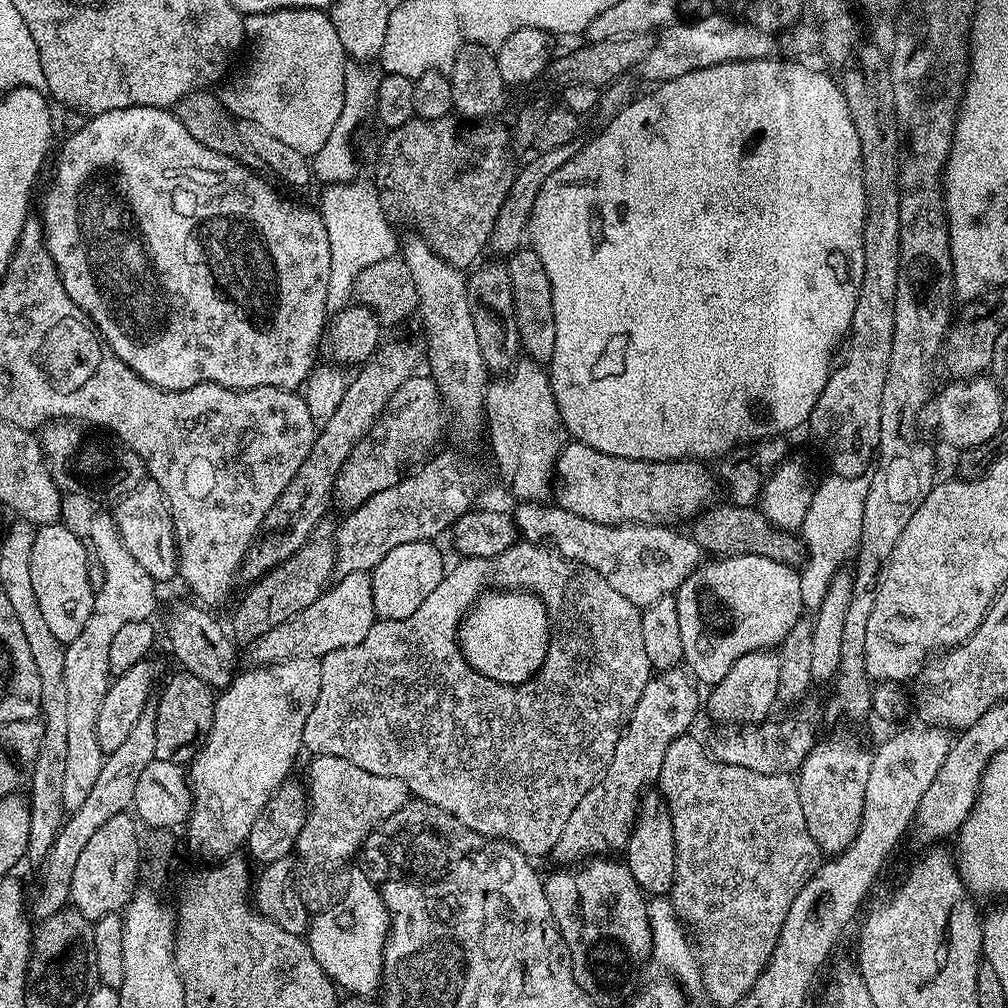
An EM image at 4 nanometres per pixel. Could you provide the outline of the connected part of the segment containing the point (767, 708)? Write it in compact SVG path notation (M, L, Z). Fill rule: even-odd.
M765 650L742 654L730 674L722 682L711 685L709 696L706 696L706 712L709 712L720 726L745 726L763 724L773 715L772 707L778 704L778 672L780 658L775 651Z

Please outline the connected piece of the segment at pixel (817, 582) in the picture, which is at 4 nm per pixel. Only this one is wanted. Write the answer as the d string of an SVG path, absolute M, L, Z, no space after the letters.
M835 474L828 476L820 486L818 484L815 487L810 508L800 529L808 559L801 569L799 585L802 602L805 609L810 612L820 609L830 582L843 565L841 563L846 559L849 561L859 548L863 507L869 490L869 480L866 476L851 477Z

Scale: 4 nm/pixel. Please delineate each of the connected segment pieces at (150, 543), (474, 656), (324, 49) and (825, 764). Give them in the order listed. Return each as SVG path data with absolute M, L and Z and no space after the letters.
M151 478L145 479L133 492L127 492L119 497L120 504L114 509L116 525L120 531L122 542L134 558L142 565L142 570L150 574L157 582L176 580L178 576L178 561L176 559L176 535L172 510L167 498L162 494L158 482Z
M488 590L460 624L460 653L476 672L499 684L522 684L544 665L552 626L540 597L531 590Z
M283 8L244 16L244 39L248 61L241 72L233 71L219 85L218 95L222 106L237 121L254 122L254 126L262 126L266 134L279 138L285 146L291 146L302 155L312 158L333 133L341 117L346 90L346 53L342 38L338 38L338 30L334 30L331 15L319 8Z
M840 736L837 740L821 739L814 745L806 762L795 777L798 798L802 802L807 829L821 853L839 856L854 842L862 822L862 802L866 802L866 782L870 778L872 752L860 748L856 740Z

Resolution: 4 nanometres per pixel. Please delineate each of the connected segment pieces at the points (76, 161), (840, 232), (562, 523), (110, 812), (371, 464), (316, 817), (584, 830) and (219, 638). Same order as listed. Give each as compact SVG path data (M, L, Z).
M130 106L122 110L97 112L89 115L71 135L72 137L65 142L64 149L60 152L60 161L57 162L56 169L52 172L52 181L49 182L48 189L44 192L44 216L42 215L44 244L48 247L48 253L54 262L54 266L58 270L60 281L66 290L66 294L74 301L77 309L87 317L92 327L96 329L104 343L111 348L115 356L122 358L122 362L126 362L126 366L130 366L130 370L134 370L146 382L150 382L162 390L170 390L171 392L181 392L190 386L198 386L199 384L217 384L218 386L226 386L227 388L274 386L275 388L299 389L314 371L314 365L317 363L317 361L315 362L316 347L318 349L321 347L322 337L326 332L326 321L330 316L328 306L328 298L330 295L328 290L330 286L330 237L326 234L324 219L320 216L319 211L317 211L315 207L303 208L300 204L291 204L290 201L283 200L283 198L259 176L259 171L241 164L240 161L234 159L233 156L218 154L214 150L209 150L207 146L202 146L202 142L194 142L194 138L190 138L190 134L186 134L186 126L182 126L182 122L178 122L178 118L167 108Z
M769 58L769 59L766 59L766 60L739 60L739 61L738 61L738 62L734 62L734 63L733 63L733 64L719 64L719 65L718 65L718 66L710 66L710 67L709 67L709 68L707 68L707 69L706 69L706 70L694 70L694 71L693 71L693 72L687 72L687 73L686 73L686 74L682 74L682 78L674 78L674 79L673 79L673 80L667 80L667 81L666 81L666 83L664 83L664 84L657 84L657 85L655 85L655 87L653 87L653 88L652 88L652 89L651 89L651 90L648 90L648 91L652 91L652 92L648 92L648 93L646 93L646 94L645 94L645 96L643 96L643 94L640 94L640 95L637 95L637 96L636 96L636 97L635 97L635 98L633 98L633 99L632 99L632 101L631 101L631 102L630 102L630 103L628 103L628 105L627 105L627 106L626 106L626 107L625 107L625 108L623 108L623 110L621 110L621 112L620 112L620 113L619 113L619 114L618 114L618 115L616 115L616 116L614 116L614 117L611 117L611 119L609 119L609 120L608 120L608 121L607 121L607 123L605 123L605 124L608 124L608 125L606 125L606 126L605 126L605 128L604 128L604 129L602 129L602 130L601 130L601 132L600 132L600 133L598 133L598 134L597 134L597 136L596 136L596 137L594 137L594 138L593 138L593 140L588 140L588 141L587 141L587 140L586 140L586 139L585 139L585 140L584 140L584 141L583 141L583 143L581 143L581 146L580 146L580 149L579 149L579 150L577 150L577 152L576 152L576 153L575 153L575 154L574 154L574 158L570 158L570 162L566 162L566 166L562 166L562 167L561 167L561 168L559 168L559 169L558 169L558 170L554 170L554 174L550 174L550 178L546 178L546 182L542 182L542 190L538 190L538 198L534 198L534 210L533 210L533 211L532 211L532 217L531 217L531 218L530 218L530 222L529 222L529 223L528 223L528 235L527 235L527 239L528 239L528 240L529 240L529 241L530 241L530 246L531 246L531 248L532 248L532 249L533 249L533 250L535 250L535 252L536 252L536 253L537 253L537 254L538 254L538 258L542 258L542 266L546 266L546 274L550 274L550 290L551 290L551 291L552 291L552 293L553 293L553 294L554 294L554 354L553 354L553 355L552 355L552 358L551 358L551 361L550 361L550 375L551 375L551 377L552 377L552 389L553 389L553 390L554 390L554 398L555 398L555 399L556 399L556 401L557 401L557 402L558 402L558 410L559 410L559 411L560 411L560 413L561 413L561 414L562 414L562 418L563 418L563 419L564 419L564 426L565 426L565 428L567 428L567 429L568 429L568 431L569 431L569 433L571 433L571 435L572 435L572 436L573 436L573 437L575 437L575 439L578 439L578 440L580 440L580 441L582 441L582 443L584 443L584 444L585 444L585 445L586 445L586 446L594 446L594 450L602 450L602 454L610 454L610 455L611 455L611 456L617 456L617 457L618 457L618 458L630 458L630 459L631 459L631 460L667 460L667 461L669 461L669 460L690 460L690 459L694 459L694 460L698 460L698 461L701 461L701 462L709 462L709 461L708 461L708 460L712 460L712 459L714 459L714 460L713 460L713 461L715 461L715 460L716 460L716 459L717 459L717 458L723 458L723 457L725 457L725 456L727 456L727 455L728 455L728 453L729 453L729 452L731 452L731 451L732 451L732 449L733 449L733 448L735 448L735 447L737 447L737 446L739 446L739 445L742 445L742 444L753 444L753 442L754 442L754 441L755 441L755 440L767 440L767 439L768 439L768 437L769 437L769 436L784 436L784 435L785 435L785 434L789 434L789 433L788 433L788 432L792 432L792 431L794 431L794 430L795 430L795 428L796 428L796 427L798 427L798 426L799 426L799 424L801 424L801 425L803 425L803 424L804 424L804 423L805 423L805 421L807 421L807 419L808 419L808 417L809 417L809 416L811 416L811 415L812 415L812 411L813 411L813 410L814 410L814 406L815 406L815 405L816 405L816 403L817 403L817 402L818 402L818 398L819 398L819 397L820 397L820 395L821 395L821 394L822 394L822 390L823 390L823 389L824 389L824 387L825 387L825 386L826 386L826 382L827 382L827 381L828 381L828 377L829 377L829 375L830 375L830 369L831 369L831 368L832 368L832 367L833 367L833 364L834 364L834 359L833 359L833 360L832 360L832 355L834 355L834 354L835 354L835 352L836 352L836 347L838 347L838 346L839 346L839 344L840 344L840 347L841 347L841 344L842 344L842 341L843 341L843 340L844 340L844 339L845 339L845 337L847 337L847 334L848 334L848 331L849 331L849 330L850 330L850 326L851 326L851 325L852 325L852 319L853 319L853 318L854 318L854 306L855 306L855 305L856 305L856 303L857 303L857 302L858 302L858 286L862 286L862 270L863 270L863 269L864 269L864 223L865 223L865 222L866 222L866 214L867 214L867 213L868 213L868 207L867 207L867 206L866 206L866 186L865 186L865 185L864 185L864 175L863 175L863 174L862 174L862 146L858 146L858 133L857 133L857 132L856 132L856 131L855 131L855 130L854 130L854 122L853 122L853 121L852 121L852 119L851 119L851 118L850 118L850 106L846 106L846 98L845 98L845 97L844 97L844 89L843 89L843 87L841 87L841 85L840 85L840 84L839 84L839 83L837 83L837 81L836 81L836 84L835 84L835 82L834 82L834 81L832 81L832 80L831 80L831 78L830 78L830 77L828 77L828 76L827 76L827 74L826 74L826 73L824 73L824 72L819 72L819 70L818 70L818 69L816 69L816 68L807 68L807 66L806 66L806 65L804 65L804 64L807 64L807 63L804 63L804 62L793 62L793 61L792 61L792 60L791 60L791 59L788 59L788 58L783 58L783 59L784 59L784 60L780 60L780 59L781 59L781 58Z
M520 502L515 505L514 519L519 535L529 544L551 546L560 555L568 560L577 560L590 570L598 570L622 598L630 598L637 608L643 610L649 608L654 602L658 602L664 596L671 596L679 590L682 582L701 567L702 550L692 541L691 535L684 536L672 526L663 524L603 524L602 522L590 522L590 518L582 518L578 514L570 514L570 510L559 506L547 508L544 502Z
M150 702L142 710L142 715L130 730L130 735L123 740L122 746L105 755L102 770L98 774L98 779L94 781L94 787L91 788L86 802L82 802L82 806L71 812L65 819L64 827L61 828L58 838L54 840L54 846L51 847L47 859L43 862L40 881L37 882L36 889L33 892L31 889L30 892L30 916L33 921L39 922L50 918L69 903L70 881L74 878L74 866L82 854L82 849L85 848L86 842L90 842L98 826L103 826L109 818L114 818L114 814L128 812L133 807L138 778L141 777L146 766L156 759L154 746L157 743L156 705Z
M417 374L402 382L402 386L394 390L394 398L390 398L387 410L367 436L356 443L350 458L342 466L336 479L335 503L340 503L344 510L351 510L374 498L374 494L390 490L390 486L405 475L404 467L415 456L423 457L437 447L435 444L443 438L447 424L450 424L450 420L446 415L446 405L440 396L440 387L431 375Z
M312 756L308 764L308 780L306 779L306 791L308 793L308 817L302 826L302 834L298 834L295 846L295 855L298 864L304 867L304 880L308 883L308 889L302 892L304 905L309 913L323 912L333 903L334 896L330 893L336 888L336 879L340 871L348 864L348 859L359 853L365 840L371 836L375 828L390 814L402 810L402 806L408 803L410 793L408 788L398 778L386 778L382 774L370 774L370 770L362 770L362 766L354 766L354 762L346 762L346 758L334 758L333 756Z
M683 667L671 668L669 672L656 672L642 690L642 698L634 706L624 733L614 746L614 758L604 777L592 787L574 806L570 822L562 830L558 852L564 856L588 854L608 854L611 848L623 849L631 838L632 828L636 824L640 802L659 781L662 770L662 758L670 750L670 742L685 735L688 728L702 712L702 696L696 693L698 684Z
M180 604L168 616L168 644L172 647L172 656L183 671L194 674L194 678L202 678L202 682L206 682L213 690L223 690L232 683L238 672L237 645L225 625L223 628L208 613L211 611L207 607L192 604Z

